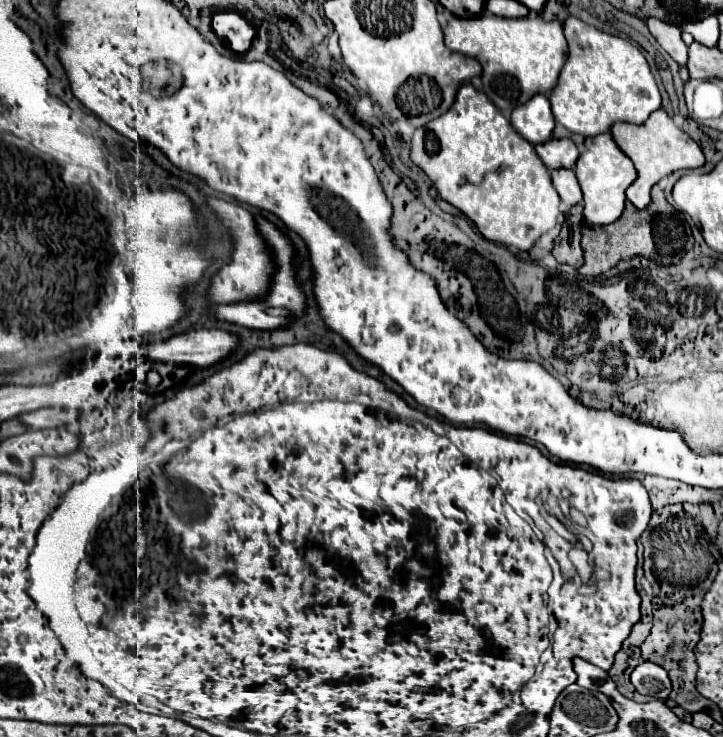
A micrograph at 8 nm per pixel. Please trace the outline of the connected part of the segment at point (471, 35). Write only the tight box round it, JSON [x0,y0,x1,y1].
[444,12,568,116]

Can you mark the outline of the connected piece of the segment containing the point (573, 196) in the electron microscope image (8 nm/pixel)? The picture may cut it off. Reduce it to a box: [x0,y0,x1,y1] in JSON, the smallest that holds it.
[550,168,582,210]

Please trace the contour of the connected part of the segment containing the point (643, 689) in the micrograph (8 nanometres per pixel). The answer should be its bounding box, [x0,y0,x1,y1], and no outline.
[632,662,672,700]

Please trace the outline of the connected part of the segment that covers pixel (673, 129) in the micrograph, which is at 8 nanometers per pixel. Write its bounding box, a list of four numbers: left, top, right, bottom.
[610,110,704,208]

